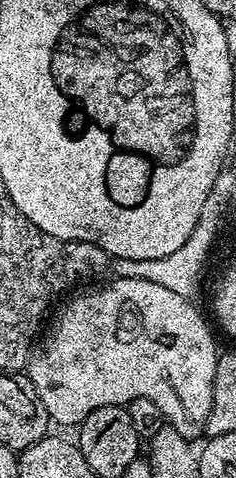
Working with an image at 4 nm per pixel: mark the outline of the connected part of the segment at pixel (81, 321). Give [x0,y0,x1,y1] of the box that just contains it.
[28,277,219,439]

